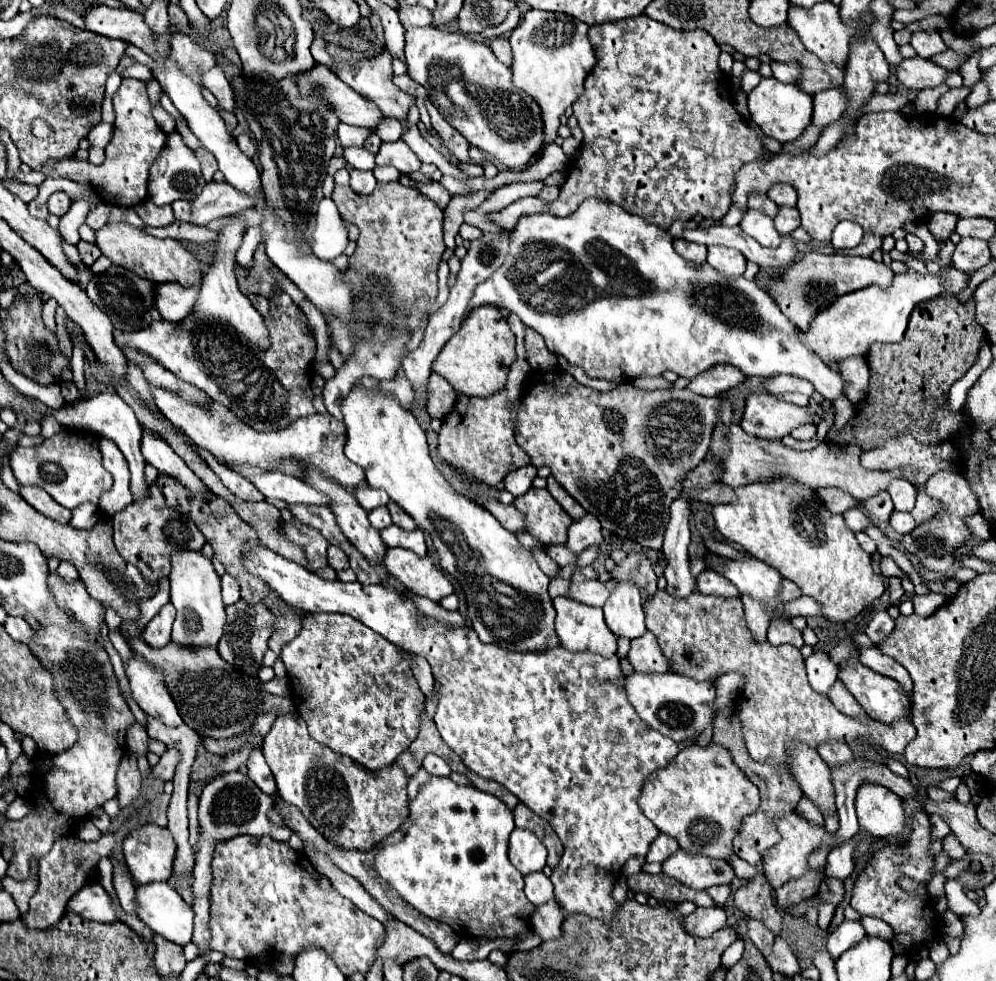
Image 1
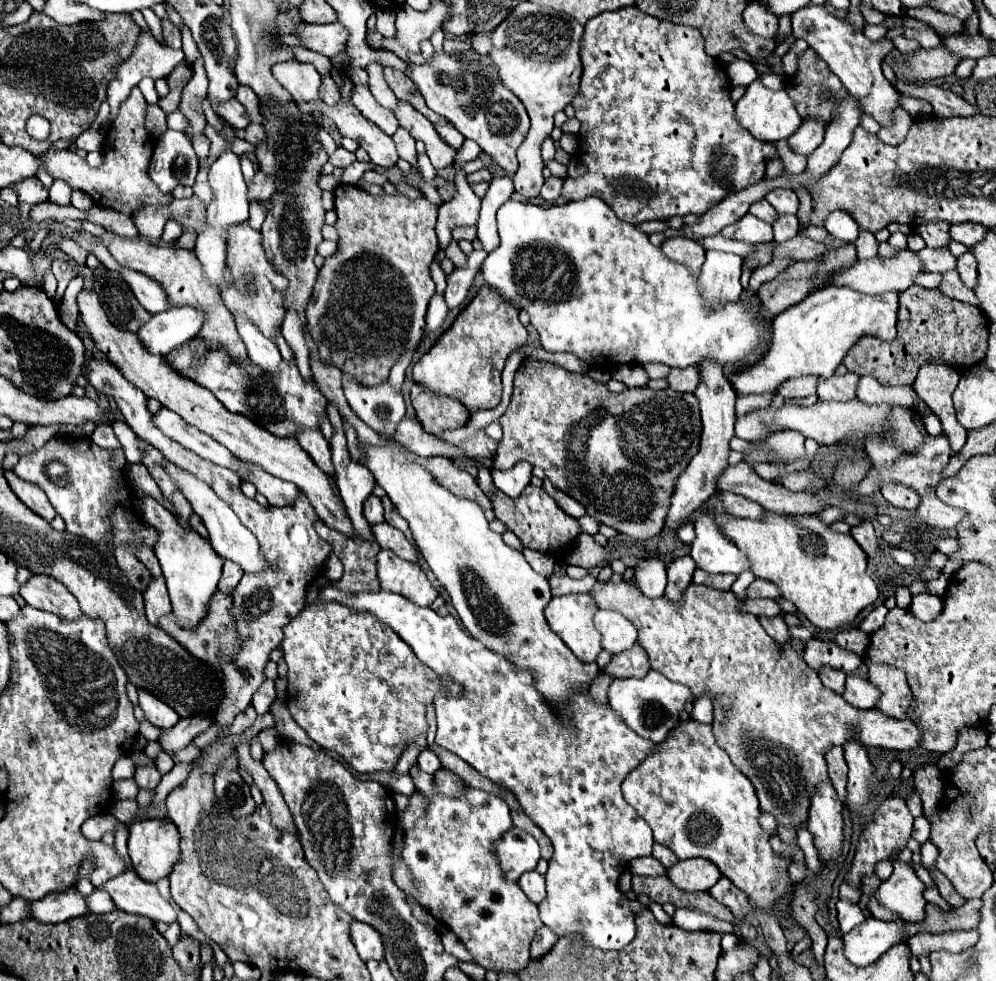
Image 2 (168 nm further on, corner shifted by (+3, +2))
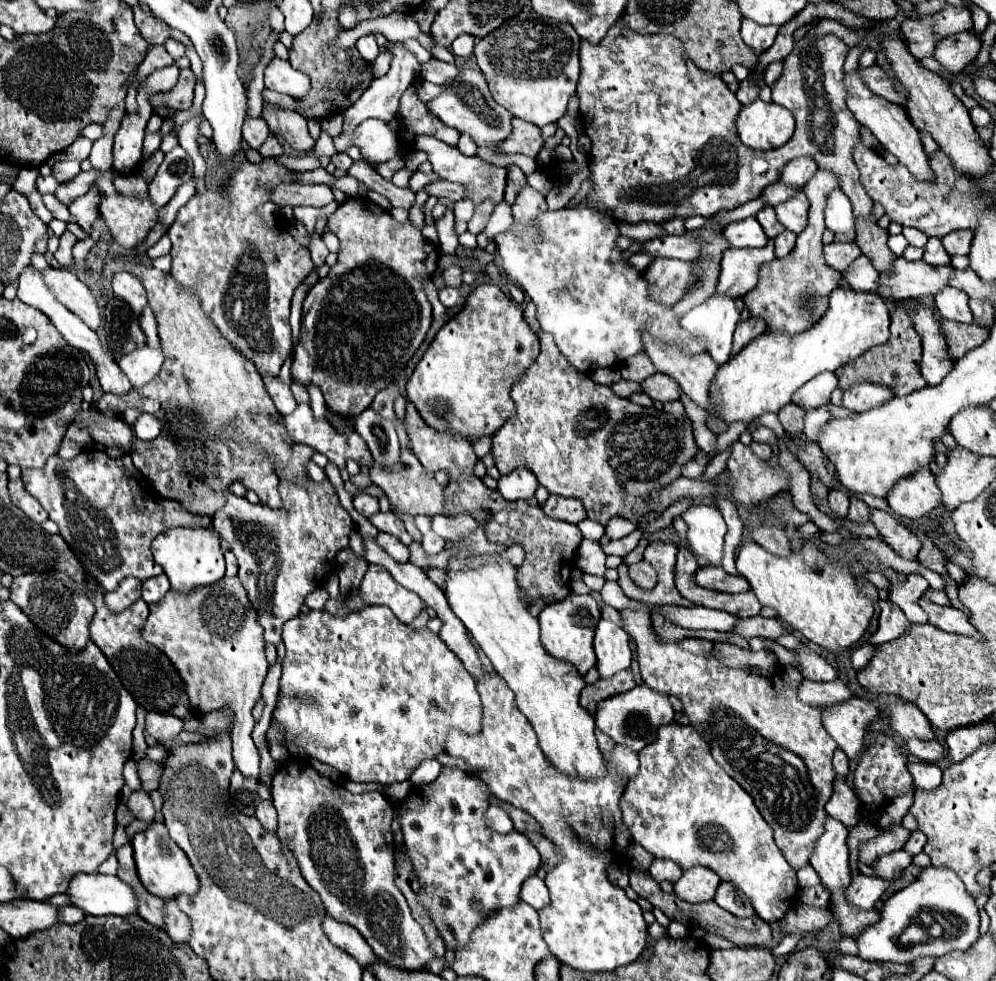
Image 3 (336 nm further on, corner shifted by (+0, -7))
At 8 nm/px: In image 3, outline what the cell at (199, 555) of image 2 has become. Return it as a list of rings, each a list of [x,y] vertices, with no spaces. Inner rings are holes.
[[[176,527],[164,531],[160,537],[152,541],[152,555],[154,561],[164,569],[170,585],[176,591],[202,587],[214,583],[224,577],[224,553],[220,547],[220,539],[212,529],[190,529],[190,527]]]

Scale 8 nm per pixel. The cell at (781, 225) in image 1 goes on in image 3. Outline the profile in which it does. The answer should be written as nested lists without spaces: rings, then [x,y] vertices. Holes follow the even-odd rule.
[[[784,231],[774,239],[774,243],[776,243],[776,257],[784,257],[792,251],[792,247],[796,243],[796,235],[792,231]]]

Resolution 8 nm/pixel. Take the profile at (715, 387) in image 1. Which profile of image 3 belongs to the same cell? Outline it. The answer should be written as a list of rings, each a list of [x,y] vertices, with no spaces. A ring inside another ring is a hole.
[[[654,373],[648,379],[644,379],[640,385],[642,385],[640,393],[646,393],[654,401],[674,401],[680,397],[678,383],[664,373]]]

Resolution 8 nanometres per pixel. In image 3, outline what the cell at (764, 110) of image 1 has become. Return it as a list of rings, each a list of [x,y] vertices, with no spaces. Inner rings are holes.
[[[756,99],[740,109],[736,131],[750,149],[776,149],[792,137],[794,119],[786,107]]]

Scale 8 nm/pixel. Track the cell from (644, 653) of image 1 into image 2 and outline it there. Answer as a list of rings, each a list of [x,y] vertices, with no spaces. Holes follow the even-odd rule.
[[[635,644],[633,648],[615,654],[609,666],[605,668],[605,672],[609,672],[615,678],[645,678],[649,670],[651,670],[649,658],[641,644]]]

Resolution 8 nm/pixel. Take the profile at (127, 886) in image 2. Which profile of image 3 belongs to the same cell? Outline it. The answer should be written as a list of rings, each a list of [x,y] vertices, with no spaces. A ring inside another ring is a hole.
[[[78,873],[70,879],[66,895],[84,915],[130,915],[136,913],[132,889],[116,875]]]

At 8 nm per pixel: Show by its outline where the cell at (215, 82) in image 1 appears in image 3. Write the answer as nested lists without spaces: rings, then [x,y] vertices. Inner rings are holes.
[[[258,117],[258,119],[246,119],[244,121],[242,137],[246,139],[246,143],[252,149],[258,149],[266,141],[268,135],[270,135],[270,129],[268,129],[268,125],[266,125],[266,121],[262,117]]]

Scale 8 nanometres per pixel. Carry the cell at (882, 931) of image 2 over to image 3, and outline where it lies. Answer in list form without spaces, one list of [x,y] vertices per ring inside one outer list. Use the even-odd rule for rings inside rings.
[[[924,867],[918,877],[904,889],[896,891],[890,899],[886,899],[884,907],[882,907],[882,919],[868,927],[858,939],[856,945],[860,949],[860,957],[866,961],[896,961],[896,963],[912,963],[920,957],[940,957],[952,949],[958,951],[966,951],[974,945],[974,941],[978,939],[980,931],[978,931],[978,913],[976,913],[976,905],[972,895],[966,891],[962,879],[950,871],[948,867]],[[920,911],[944,911],[944,913],[952,913],[962,917],[964,921],[964,931],[960,933],[960,937],[954,939],[930,939],[926,943],[916,943],[916,945],[902,945],[900,943],[900,935],[902,931],[918,917]]]

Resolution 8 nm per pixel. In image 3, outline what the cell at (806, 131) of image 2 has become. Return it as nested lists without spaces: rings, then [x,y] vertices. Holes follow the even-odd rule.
[[[798,157],[798,159],[792,159],[784,167],[780,181],[792,189],[802,189],[816,175],[816,171],[818,171],[818,167],[816,167],[816,163],[812,163],[812,159]]]

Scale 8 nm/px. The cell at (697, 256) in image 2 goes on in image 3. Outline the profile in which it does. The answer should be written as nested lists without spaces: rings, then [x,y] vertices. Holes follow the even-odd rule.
[[[654,259],[646,267],[644,277],[650,283],[650,299],[672,307],[692,283],[692,265],[680,259]]]

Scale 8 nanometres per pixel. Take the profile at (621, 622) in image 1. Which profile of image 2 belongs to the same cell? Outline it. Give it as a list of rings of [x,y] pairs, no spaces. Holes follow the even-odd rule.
[[[597,610],[595,626],[603,636],[603,648],[611,654],[629,650],[637,642],[637,628],[621,612],[615,610]]]

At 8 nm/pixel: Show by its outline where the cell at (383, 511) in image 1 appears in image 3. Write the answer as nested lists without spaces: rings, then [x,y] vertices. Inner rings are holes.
[[[356,495],[354,499],[352,499],[352,505],[354,505],[354,509],[358,511],[358,513],[362,513],[364,517],[372,517],[374,513],[378,513],[380,509],[378,509],[378,499],[374,499],[374,497],[370,497],[370,495]]]

